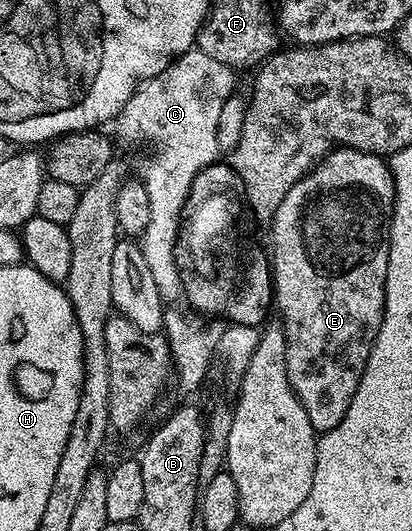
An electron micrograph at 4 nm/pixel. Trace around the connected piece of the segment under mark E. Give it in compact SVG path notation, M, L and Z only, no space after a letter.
M336 147L301 180L293 183L289 191L279 200L277 211L270 214L271 221L271 259L273 270L273 305L279 308L283 316L281 328L285 335L285 363L291 389L297 395L301 407L305 407L305 415L309 415L309 423L317 431L326 431L337 427L341 419L345 419L345 411L349 411L349 403L357 391L357 383L361 383L361 375L365 371L365 363L369 359L369 351L375 342L377 331L381 327L381 319L385 311L385 283L389 267L389 247L391 236L391 208L395 206L395 181L391 177L391 166L378 153L366 153L346 147Z

